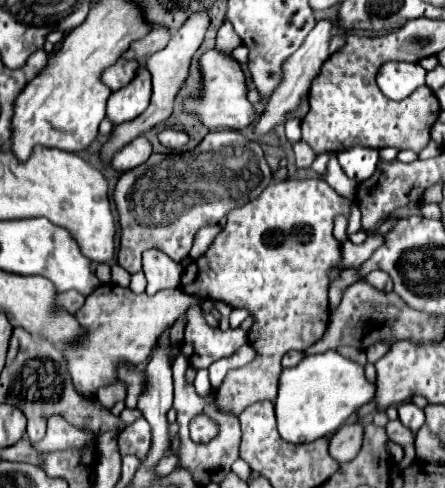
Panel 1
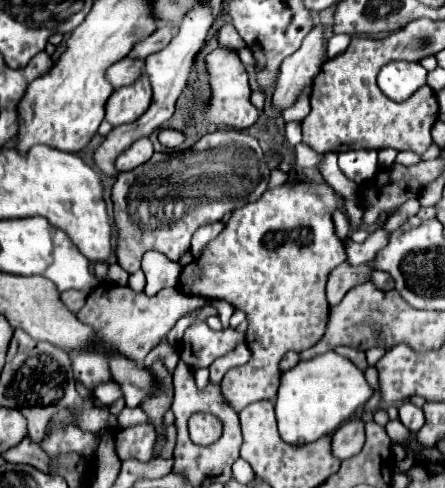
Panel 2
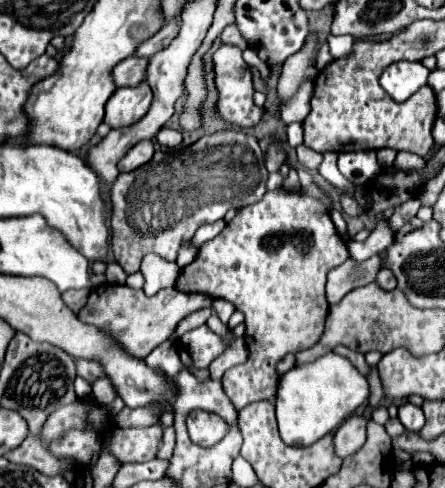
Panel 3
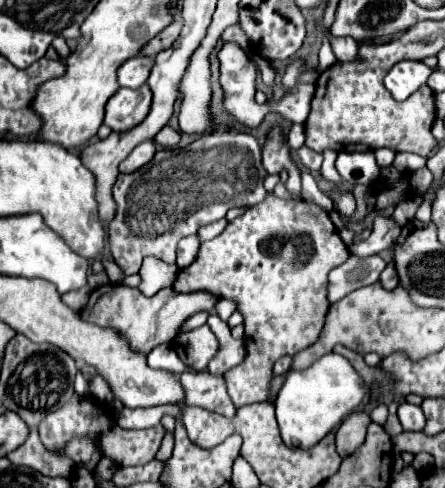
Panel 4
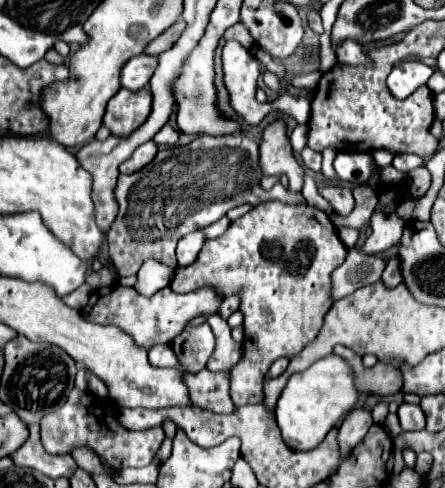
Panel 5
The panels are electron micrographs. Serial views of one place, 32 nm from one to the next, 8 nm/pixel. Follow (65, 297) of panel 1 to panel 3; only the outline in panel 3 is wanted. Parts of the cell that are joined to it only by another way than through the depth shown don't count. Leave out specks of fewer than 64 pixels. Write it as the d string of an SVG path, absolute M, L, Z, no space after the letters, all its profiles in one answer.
M68 290L62 294L62 300L72 312L78 312L86 304L88 294L90 294L90 290Z

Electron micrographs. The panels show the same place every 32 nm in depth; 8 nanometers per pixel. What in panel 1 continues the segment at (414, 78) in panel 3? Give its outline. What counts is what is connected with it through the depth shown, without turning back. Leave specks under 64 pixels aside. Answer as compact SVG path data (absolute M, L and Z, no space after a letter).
M386 62L378 72L378 86L384 96L392 100L402 100L410 96L416 88L424 86L426 70L420 64L408 62Z

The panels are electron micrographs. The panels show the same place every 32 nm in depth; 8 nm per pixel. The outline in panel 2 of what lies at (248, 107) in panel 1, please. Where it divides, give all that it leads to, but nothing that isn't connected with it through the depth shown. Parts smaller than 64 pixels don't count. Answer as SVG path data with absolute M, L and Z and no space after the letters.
M216 48L210 54L206 54L204 62L206 62L206 70L210 76L210 90L212 90L212 96L210 96L208 104L204 106L206 120L216 126L230 126L230 128L238 128L238 130L252 126L258 120L260 112L258 112L258 108L254 108L250 104L248 74L244 70L244 64L236 56L236 52L226 50L226 48Z

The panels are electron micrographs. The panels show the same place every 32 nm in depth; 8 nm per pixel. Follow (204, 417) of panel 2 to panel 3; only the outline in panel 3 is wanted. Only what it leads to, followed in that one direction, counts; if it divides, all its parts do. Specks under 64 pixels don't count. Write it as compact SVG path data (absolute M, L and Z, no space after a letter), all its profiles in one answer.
M202 410L190 412L190 416L186 418L186 426L190 440L198 446L213 446L222 440L228 431L228 426L221 417Z

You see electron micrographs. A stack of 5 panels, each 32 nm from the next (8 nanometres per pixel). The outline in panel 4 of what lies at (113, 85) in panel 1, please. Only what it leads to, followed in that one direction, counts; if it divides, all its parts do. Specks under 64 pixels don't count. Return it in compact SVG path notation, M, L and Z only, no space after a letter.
M134 56L118 66L118 84L126 88L138 88L148 80L148 68L152 68L152 58Z

